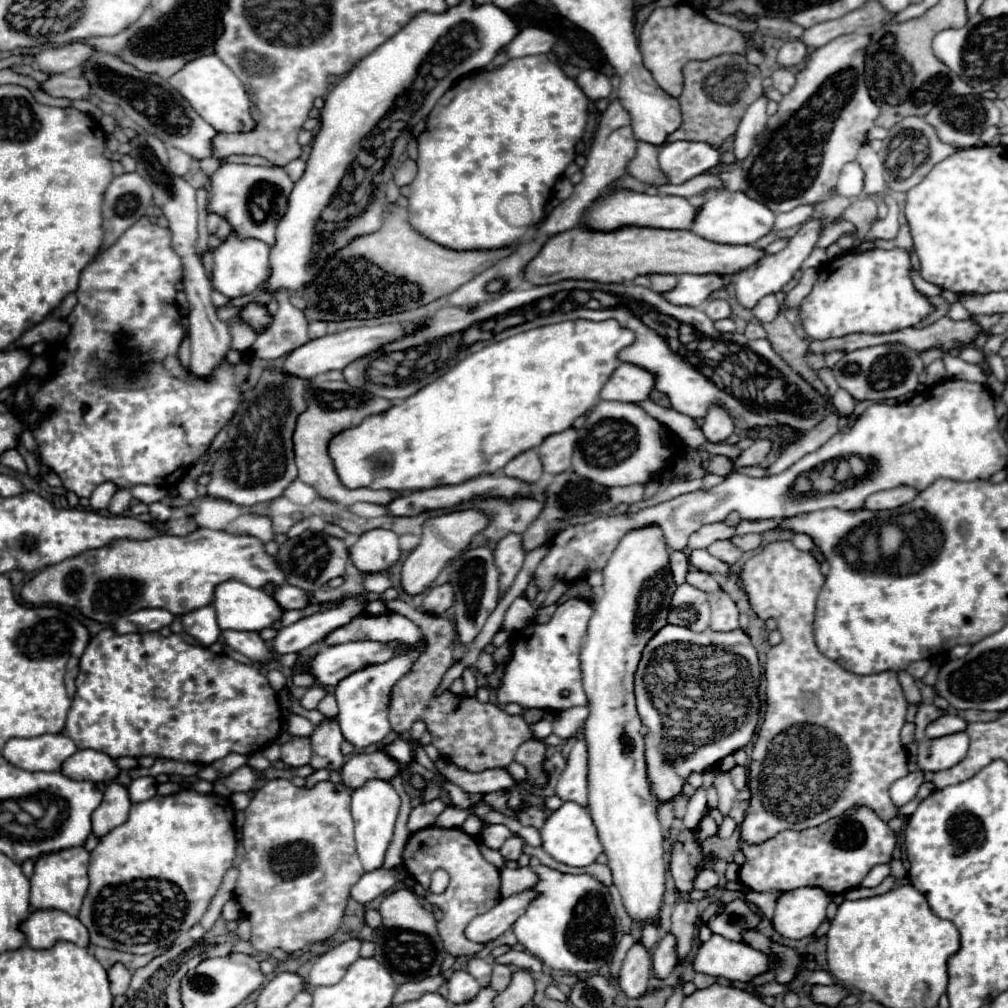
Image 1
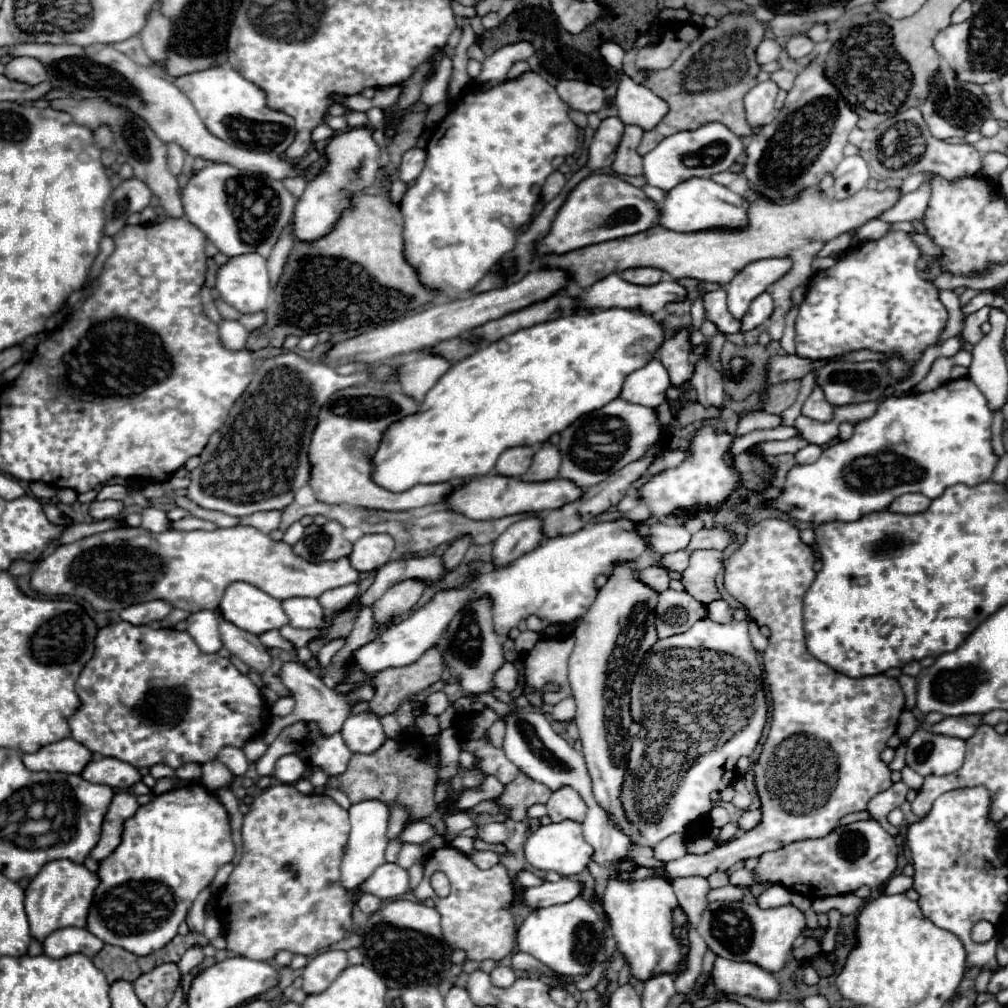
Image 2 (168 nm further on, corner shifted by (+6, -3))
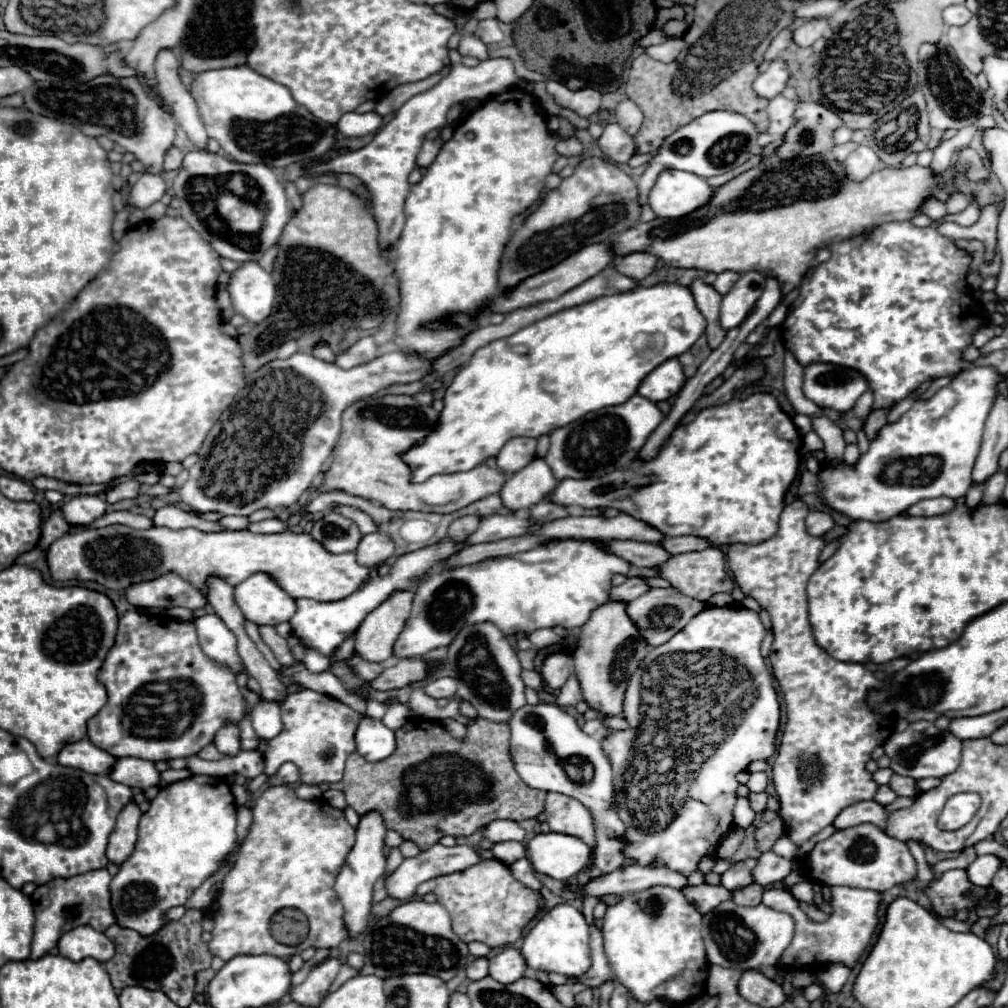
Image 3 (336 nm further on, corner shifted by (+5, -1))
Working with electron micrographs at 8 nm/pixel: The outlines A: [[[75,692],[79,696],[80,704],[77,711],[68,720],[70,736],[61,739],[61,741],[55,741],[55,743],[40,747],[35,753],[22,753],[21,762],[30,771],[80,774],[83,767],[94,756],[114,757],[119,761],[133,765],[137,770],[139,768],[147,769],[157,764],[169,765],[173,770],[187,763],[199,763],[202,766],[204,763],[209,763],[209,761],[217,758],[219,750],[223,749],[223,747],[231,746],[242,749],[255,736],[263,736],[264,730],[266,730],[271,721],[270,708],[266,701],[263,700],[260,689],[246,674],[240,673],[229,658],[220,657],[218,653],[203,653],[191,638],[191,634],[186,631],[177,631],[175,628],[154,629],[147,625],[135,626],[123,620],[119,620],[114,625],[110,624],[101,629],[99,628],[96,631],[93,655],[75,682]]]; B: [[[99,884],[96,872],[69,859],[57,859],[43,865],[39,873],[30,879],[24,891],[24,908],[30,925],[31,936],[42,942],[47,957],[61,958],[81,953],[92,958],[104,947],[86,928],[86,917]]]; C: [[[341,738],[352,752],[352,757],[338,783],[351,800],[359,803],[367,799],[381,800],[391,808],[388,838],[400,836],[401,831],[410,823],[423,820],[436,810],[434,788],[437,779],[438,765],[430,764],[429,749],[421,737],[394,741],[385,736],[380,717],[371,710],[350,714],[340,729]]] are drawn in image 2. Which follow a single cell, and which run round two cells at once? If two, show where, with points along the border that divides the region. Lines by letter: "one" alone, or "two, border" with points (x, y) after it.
A: two, border (69, 736), (84, 745), (94, 755)
B: two, border (85, 928), (82, 926), (63, 926), (53, 930), (41, 941)
C: two, border (386, 738), (372, 752), (354, 752), (352, 754)

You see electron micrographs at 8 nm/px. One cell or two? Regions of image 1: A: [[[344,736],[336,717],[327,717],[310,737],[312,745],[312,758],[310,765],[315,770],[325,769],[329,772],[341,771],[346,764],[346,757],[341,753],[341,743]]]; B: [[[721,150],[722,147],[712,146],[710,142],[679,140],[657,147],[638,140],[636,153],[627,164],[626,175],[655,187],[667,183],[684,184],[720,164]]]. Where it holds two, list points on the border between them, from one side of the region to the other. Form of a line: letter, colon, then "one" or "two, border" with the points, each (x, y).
A: one
B: two, border (659, 147), (657, 162), (659, 169), (668, 182)

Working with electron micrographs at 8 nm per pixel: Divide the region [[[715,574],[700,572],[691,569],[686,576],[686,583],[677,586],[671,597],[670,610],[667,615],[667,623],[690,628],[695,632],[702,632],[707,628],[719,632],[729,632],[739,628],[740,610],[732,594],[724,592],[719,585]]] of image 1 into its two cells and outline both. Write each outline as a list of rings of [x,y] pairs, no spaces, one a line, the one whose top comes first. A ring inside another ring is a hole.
[[[691,569],[686,576],[686,583],[694,588],[702,590],[708,596],[710,605],[710,630],[719,632],[729,632],[739,628],[740,610],[732,594],[724,592],[719,585],[715,574],[700,572],[697,569]]]
[[[684,583],[671,597],[667,623],[702,632],[710,626],[710,605],[705,592]]]

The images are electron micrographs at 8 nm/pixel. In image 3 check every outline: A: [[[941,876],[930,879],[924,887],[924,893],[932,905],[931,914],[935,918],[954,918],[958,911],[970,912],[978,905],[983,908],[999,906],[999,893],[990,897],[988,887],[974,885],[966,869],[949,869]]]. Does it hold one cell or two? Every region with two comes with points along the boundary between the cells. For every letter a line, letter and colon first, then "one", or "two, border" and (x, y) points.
A: one

